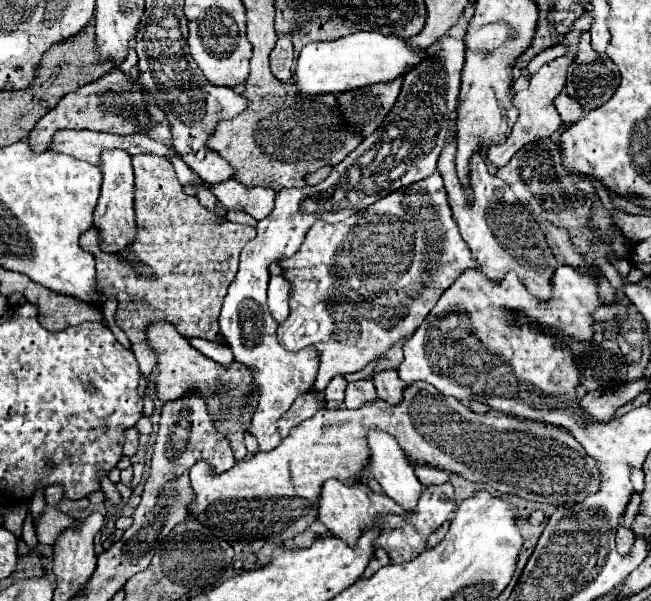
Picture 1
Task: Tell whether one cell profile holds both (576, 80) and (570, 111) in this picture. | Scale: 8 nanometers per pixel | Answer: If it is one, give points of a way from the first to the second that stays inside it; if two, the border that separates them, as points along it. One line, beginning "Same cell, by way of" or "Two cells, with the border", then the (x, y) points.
Two cells, with the border (564, 92), (571, 99), (580, 103), (586, 112)

